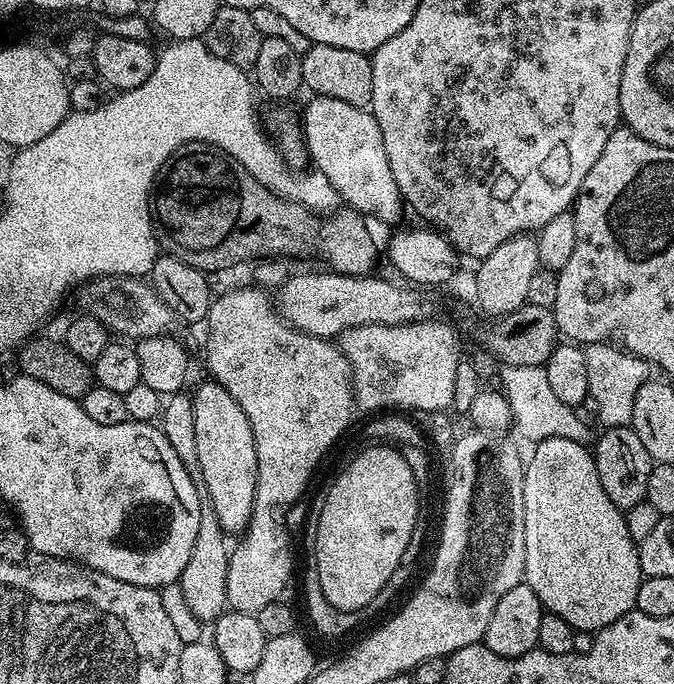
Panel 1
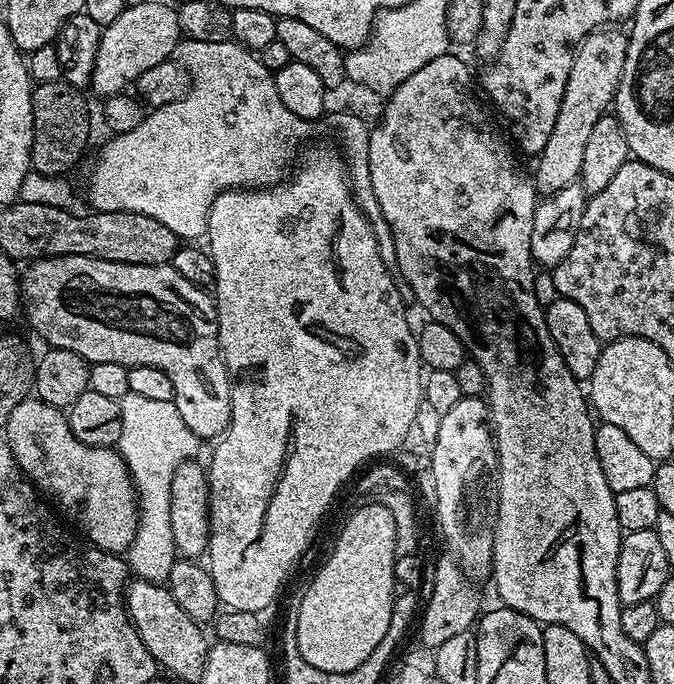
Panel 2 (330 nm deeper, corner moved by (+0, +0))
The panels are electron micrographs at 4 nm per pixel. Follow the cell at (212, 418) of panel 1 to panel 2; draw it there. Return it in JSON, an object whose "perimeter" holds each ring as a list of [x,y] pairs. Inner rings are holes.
{"perimeter":[[[47,256],[45,260],[33,260],[27,265],[28,273],[22,276],[22,312],[28,315],[28,324],[45,340],[45,345],[62,350],[70,350],[88,361],[89,365],[98,362],[118,362],[128,369],[134,366],[158,366],[158,370],[164,371],[174,382],[174,401],[178,414],[182,414],[182,422],[201,441],[212,442],[224,435],[228,424],[232,420],[232,381],[228,374],[228,367],[224,364],[224,355],[220,352],[220,335],[218,334],[218,322],[216,321],[215,299],[205,289],[194,286],[194,282],[186,282],[178,270],[172,268],[171,263],[158,266],[134,266],[122,262],[110,262],[109,260],[96,260],[93,256]]]}

